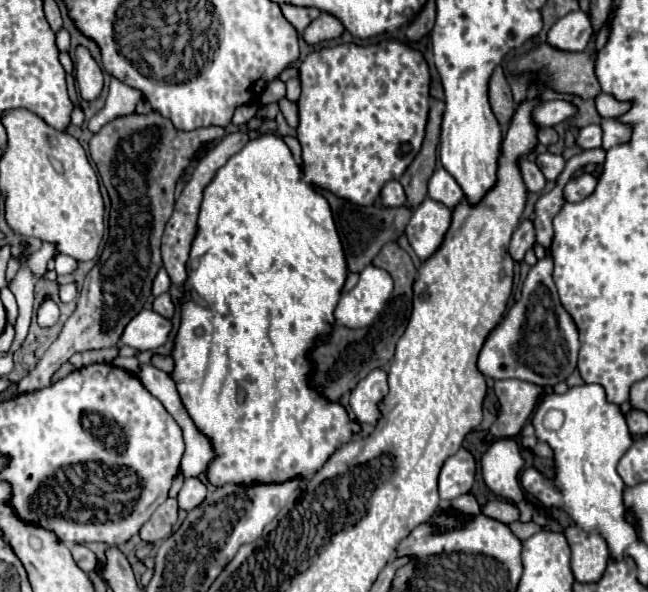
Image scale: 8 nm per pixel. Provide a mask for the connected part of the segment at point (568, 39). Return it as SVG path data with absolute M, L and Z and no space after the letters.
M581 10L559 18L547 34L547 42L553 48L567 52L585 52L589 40L591 40L591 22L587 22L587 14Z

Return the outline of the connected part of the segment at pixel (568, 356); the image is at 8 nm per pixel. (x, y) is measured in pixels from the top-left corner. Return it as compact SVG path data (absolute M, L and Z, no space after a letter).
M551 256L539 260L527 274L521 290L521 300L515 302L503 320L487 336L477 368L483 376L505 380L517 378L533 382L537 386L555 386L567 380L567 376L577 368L579 338L573 318L567 314L559 302L559 294L553 282L553 260Z

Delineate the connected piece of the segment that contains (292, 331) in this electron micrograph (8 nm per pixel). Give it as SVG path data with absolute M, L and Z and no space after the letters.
M263 134L255 140L249 140L239 154L231 156L229 162L223 168L219 168L213 182L205 188L203 194L203 206L199 214L199 234L195 236L195 242L191 246L187 270L189 270L189 280L185 286L185 298L181 302L183 320L175 340L175 350L173 350L175 372L171 374L171 378L175 380L183 404L191 414L195 426L205 436L209 436L215 446L217 456L207 472L209 482L221 486L223 482L251 484L251 482L285 482L293 476L303 476L305 480L311 478L337 450L339 442L347 442L355 432L359 432L359 426L351 424L341 404L323 402L323 398L319 398L315 390L307 390L307 378L303 378L303 374L307 374L307 362L303 362L303 350L307 350L307 346L311 346L311 342L315 342L319 334L327 334L327 330L331 330L331 324L335 320L333 310L337 306L347 276L347 264L343 262L343 248L339 246L339 236L327 200L301 180L301 168L293 160L291 150L283 142L283 138L273 134Z

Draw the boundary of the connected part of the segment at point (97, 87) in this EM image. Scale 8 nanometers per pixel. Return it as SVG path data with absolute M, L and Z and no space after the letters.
M83 46L75 50L75 72L77 72L77 86L83 100L87 102L97 100L103 90L103 74L99 64L89 54L89 50Z

